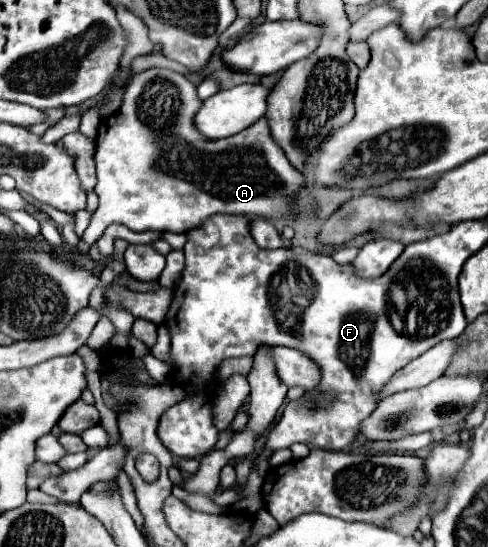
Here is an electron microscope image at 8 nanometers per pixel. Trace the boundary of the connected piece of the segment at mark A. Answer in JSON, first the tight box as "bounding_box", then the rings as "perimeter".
{"bounding_box":[82,68,304,244],"perimeter":[[[150,68],[132,76],[124,88],[120,110],[104,118],[98,128],[94,154],[98,184],[94,190],[100,196],[100,206],[92,214],[90,226],[82,236],[88,244],[94,244],[112,222],[124,224],[134,232],[188,232],[216,212],[260,218],[294,218],[294,194],[302,188],[304,178],[294,166],[290,166],[284,150],[272,140],[266,116],[230,138],[208,140],[192,130],[192,114],[196,114],[200,104],[202,100],[196,96],[196,86],[184,74]]]}

